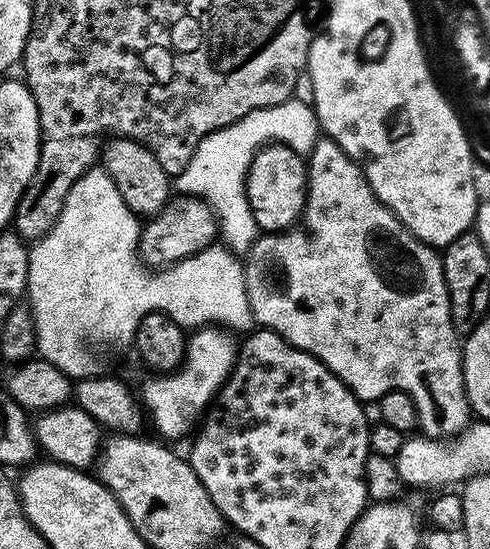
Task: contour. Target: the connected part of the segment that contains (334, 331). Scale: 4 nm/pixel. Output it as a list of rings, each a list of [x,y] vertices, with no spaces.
[[[321,137],[316,140],[312,154],[307,156],[308,165],[308,200],[304,202],[302,225],[297,225],[286,231],[264,233],[252,242],[252,247],[246,252],[243,260],[246,293],[250,301],[252,318],[261,328],[281,335],[286,342],[310,353],[322,365],[334,373],[354,392],[361,401],[378,401],[391,391],[404,391],[414,401],[418,409],[419,430],[432,439],[449,440],[460,434],[470,423],[470,410],[466,389],[463,385],[463,357],[461,355],[462,339],[456,334],[450,317],[450,297],[446,289],[446,277],[442,273],[442,255],[437,248],[418,238],[402,222],[390,208],[383,203],[368,184],[364,169],[344,152],[333,139]]]

